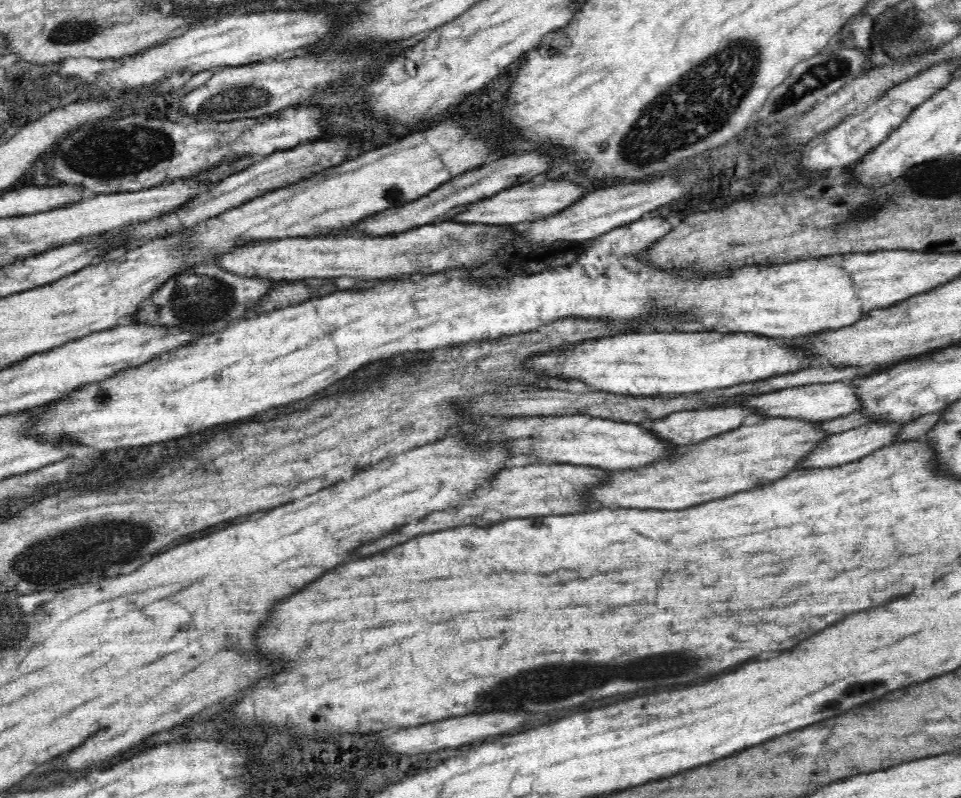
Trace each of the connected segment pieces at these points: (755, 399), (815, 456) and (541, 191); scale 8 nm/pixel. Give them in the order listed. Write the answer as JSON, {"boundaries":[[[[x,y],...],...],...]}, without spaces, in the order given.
{"boundaries":[[[[848,382],[790,387],[780,390],[780,392],[752,396],[746,402],[748,402],[748,406],[754,406],[760,412],[760,416],[800,418],[815,423],[840,418],[840,416],[846,416],[851,412],[860,410],[860,400],[858,400],[858,394],[856,394],[856,386],[852,386]]],[[[870,422],[842,433],[829,435],[820,442],[806,460],[796,468],[822,468],[822,466],[838,466],[852,460],[860,460],[863,456],[894,443],[903,424]]],[[[550,180],[546,184],[522,183],[516,188],[498,192],[495,196],[482,199],[480,203],[474,204],[464,212],[452,219],[452,222],[478,222],[480,224],[513,225],[523,226],[528,223],[543,220],[550,216],[558,215],[564,208],[572,206],[587,196],[584,186],[578,186],[570,180]]]]}

